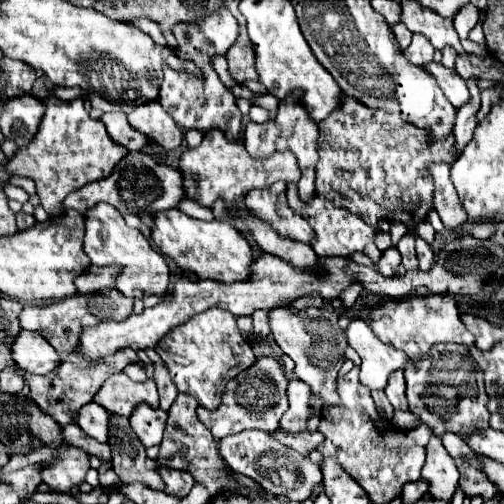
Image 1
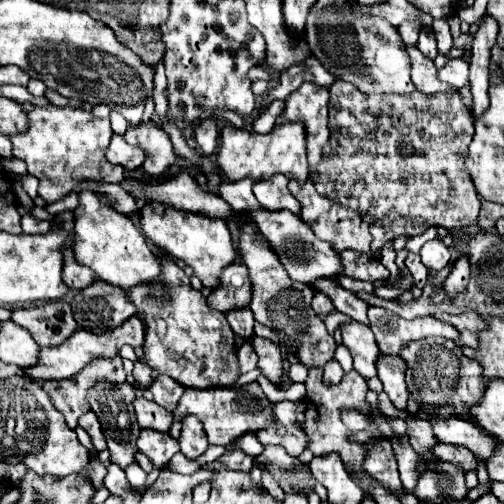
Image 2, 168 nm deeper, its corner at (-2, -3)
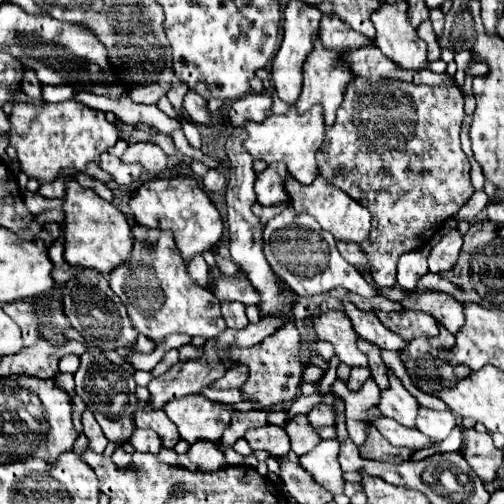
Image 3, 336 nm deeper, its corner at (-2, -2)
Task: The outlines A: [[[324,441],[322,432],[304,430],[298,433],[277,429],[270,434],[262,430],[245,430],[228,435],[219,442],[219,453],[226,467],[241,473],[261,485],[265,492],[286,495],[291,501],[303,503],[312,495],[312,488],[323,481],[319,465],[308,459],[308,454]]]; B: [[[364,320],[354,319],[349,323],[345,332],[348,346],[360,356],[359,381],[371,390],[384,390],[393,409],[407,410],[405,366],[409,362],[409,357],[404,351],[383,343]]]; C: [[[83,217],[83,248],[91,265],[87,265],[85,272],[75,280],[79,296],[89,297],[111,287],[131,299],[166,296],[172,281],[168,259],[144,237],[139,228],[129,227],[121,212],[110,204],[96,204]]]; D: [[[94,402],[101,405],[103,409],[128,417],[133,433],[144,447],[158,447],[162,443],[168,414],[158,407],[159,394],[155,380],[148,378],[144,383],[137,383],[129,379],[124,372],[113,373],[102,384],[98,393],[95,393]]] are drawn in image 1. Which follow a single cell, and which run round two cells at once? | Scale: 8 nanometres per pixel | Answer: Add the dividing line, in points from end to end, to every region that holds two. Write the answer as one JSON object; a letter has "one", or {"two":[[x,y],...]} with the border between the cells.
{"A":{"two":[[270,434],[293,450],[307,456]]},"B":{"two":[[404,370],[399,368],[392,372],[388,376],[385,387],[382,389]]},"C":{"two":[[91,264],[104,267],[114,266],[116,268],[115,286]]},"D":{"two":[[157,407],[140,403],[130,414],[130,417]]}}

